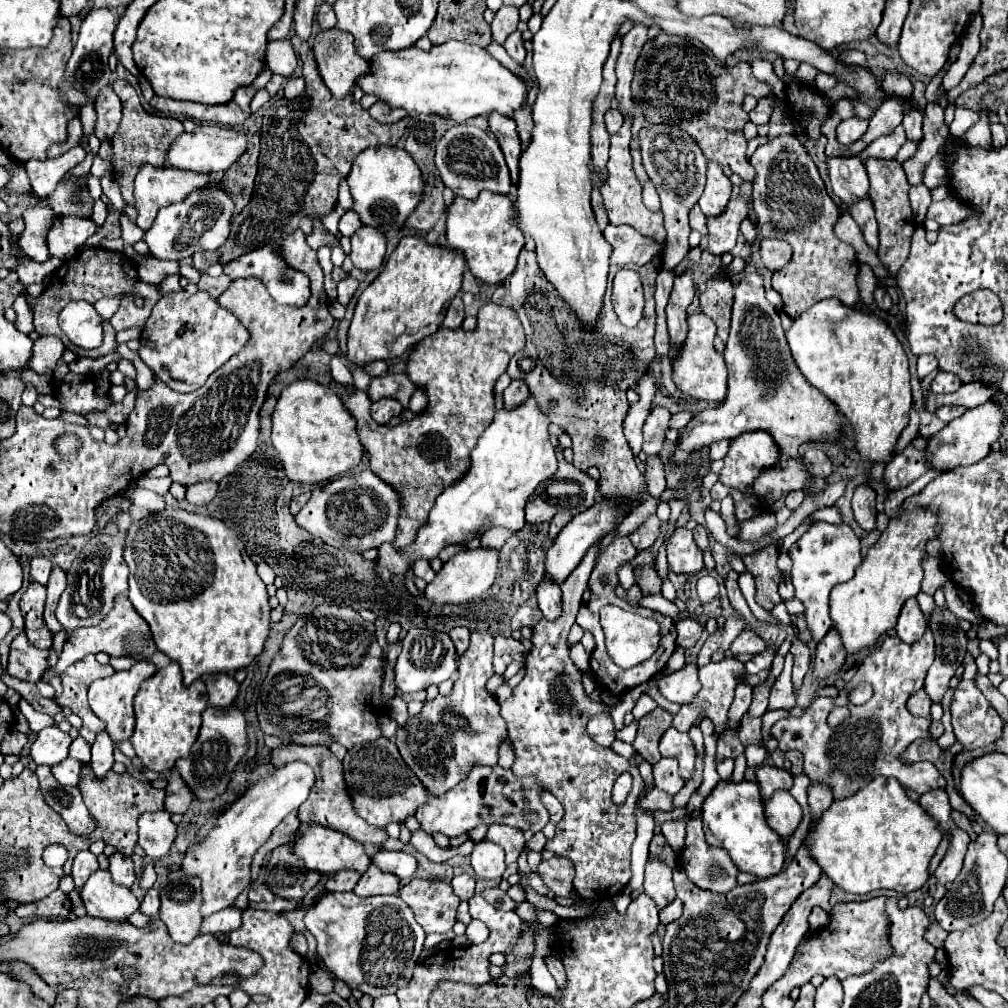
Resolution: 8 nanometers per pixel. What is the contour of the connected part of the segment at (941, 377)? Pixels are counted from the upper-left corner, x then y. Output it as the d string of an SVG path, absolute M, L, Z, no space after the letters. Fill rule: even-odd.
M940 370L938 376L932 382L932 392L934 394L950 394L950 392L956 392L960 386L962 386L960 378L952 376L950 372L942 372Z

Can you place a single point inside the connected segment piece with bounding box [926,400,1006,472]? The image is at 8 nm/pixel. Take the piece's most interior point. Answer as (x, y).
(964, 441)

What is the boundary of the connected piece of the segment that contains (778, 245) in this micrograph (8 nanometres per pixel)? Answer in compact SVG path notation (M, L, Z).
M778 238L762 240L762 262L770 272L776 272L782 266L786 266L790 258L792 258L792 248L788 246L788 242Z

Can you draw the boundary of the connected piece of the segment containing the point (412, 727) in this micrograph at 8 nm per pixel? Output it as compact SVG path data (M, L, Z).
M474 630L470 634L470 646L464 654L458 656L458 680L448 696L438 694L434 700L426 702L418 716L410 716L404 726L396 730L396 746L404 758L404 762L412 768L412 772L424 782L426 790L436 794L446 792L450 786L456 786L464 774L470 772L470 766L496 766L498 762L498 748L506 736L506 726L500 716L500 704L496 698L486 690L488 678L494 674L492 668L492 636L486 630Z

